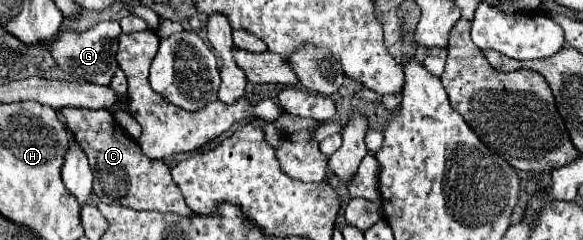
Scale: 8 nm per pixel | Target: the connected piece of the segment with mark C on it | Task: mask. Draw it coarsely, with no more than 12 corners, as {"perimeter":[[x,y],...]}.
{"perimeter":[[62,109],[100,201],[192,215],[106,111]]}

